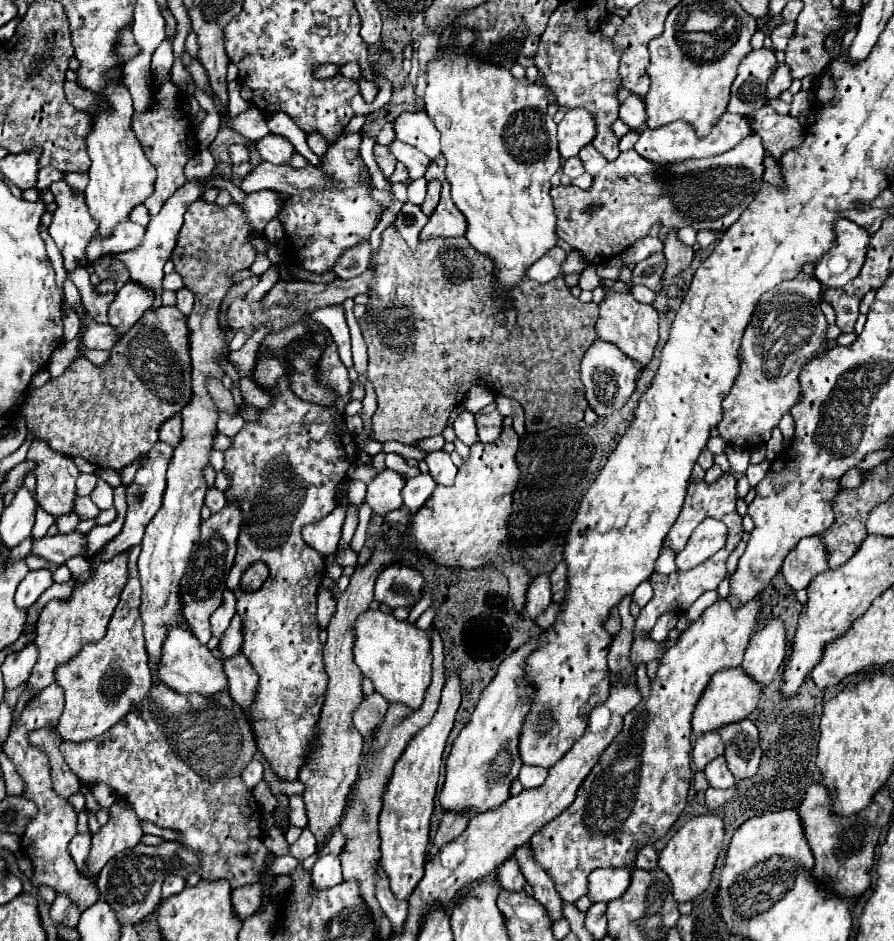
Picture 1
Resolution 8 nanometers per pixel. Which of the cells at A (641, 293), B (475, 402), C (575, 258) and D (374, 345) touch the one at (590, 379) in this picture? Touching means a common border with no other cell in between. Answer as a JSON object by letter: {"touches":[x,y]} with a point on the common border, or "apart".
{"A":"apart","B":"apart","C":"apart","D":{"touches":[580,374]}}

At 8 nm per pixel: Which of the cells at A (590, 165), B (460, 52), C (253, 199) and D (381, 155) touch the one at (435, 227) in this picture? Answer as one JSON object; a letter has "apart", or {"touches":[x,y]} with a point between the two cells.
{"A":"apart","B":{"touches":[457,206]},"C":"apart","D":"apart"}

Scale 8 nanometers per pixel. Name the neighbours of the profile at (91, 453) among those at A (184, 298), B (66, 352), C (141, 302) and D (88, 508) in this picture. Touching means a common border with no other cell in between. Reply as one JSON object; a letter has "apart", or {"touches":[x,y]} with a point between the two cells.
{"A":{"touches":[180,312]},"B":{"touches":[66,368]},"C":{"touches":[137,321]},"D":"apart"}

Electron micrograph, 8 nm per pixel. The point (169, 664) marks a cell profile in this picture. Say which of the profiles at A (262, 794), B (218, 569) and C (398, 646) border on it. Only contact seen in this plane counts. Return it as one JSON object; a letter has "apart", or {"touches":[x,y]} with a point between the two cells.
{"A":"apart","B":{"touches":[198,638]},"C":"apart"}

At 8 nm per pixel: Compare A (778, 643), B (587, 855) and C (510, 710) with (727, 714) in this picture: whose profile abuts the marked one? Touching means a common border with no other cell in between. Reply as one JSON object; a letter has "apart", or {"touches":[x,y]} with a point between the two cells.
{"A":{"touches":[751,677]},"B":{"touches":[704,690]},"C":"apart"}

